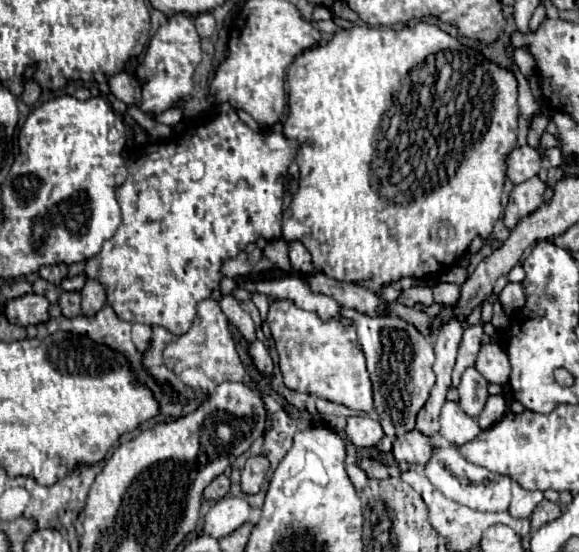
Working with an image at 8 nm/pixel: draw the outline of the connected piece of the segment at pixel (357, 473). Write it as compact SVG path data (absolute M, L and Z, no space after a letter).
M358 462L350 464L346 470L348 470L348 476L350 476L352 484L354 484L354 486L356 486L356 490L360 492L360 490L364 488L364 484L368 482L368 478L366 478L366 472L360 468L360 464L358 464Z

